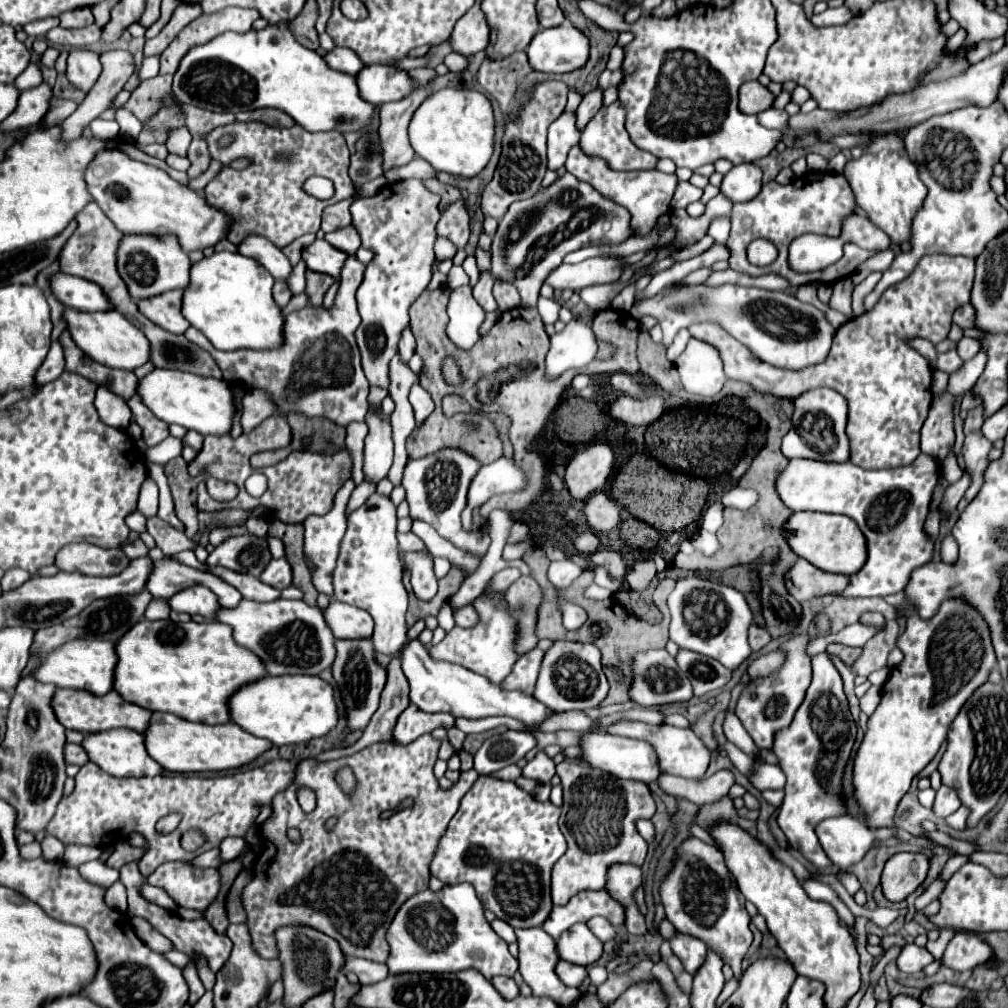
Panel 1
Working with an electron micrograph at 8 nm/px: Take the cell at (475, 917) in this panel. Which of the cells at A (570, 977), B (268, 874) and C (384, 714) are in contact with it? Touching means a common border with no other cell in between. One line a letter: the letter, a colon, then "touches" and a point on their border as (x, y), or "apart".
A: apart
B: touches (394, 917)
C: apart

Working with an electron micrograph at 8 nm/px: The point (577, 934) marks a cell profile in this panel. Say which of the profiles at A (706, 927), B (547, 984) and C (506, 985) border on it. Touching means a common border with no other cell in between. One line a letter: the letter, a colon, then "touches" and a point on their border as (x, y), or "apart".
A: apart
B: touches (557, 950)
C: apart

